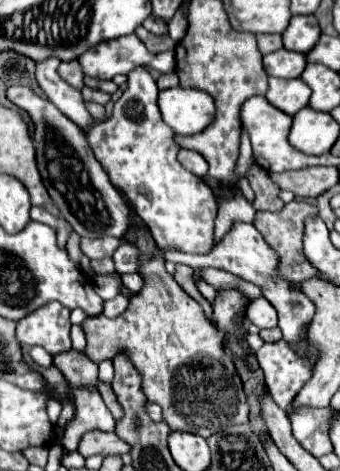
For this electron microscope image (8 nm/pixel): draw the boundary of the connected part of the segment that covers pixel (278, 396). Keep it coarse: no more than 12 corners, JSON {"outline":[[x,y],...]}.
{"outline":[[284,339],[256,357],[280,409],[312,377],[310,363]]}

